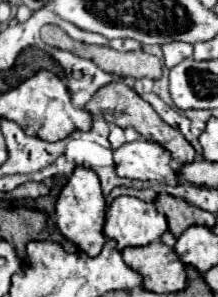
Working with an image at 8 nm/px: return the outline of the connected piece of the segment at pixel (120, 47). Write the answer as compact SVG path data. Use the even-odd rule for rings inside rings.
M115 39L111 41L111 47L117 51L135 51L135 49L141 49L141 43L133 39Z

